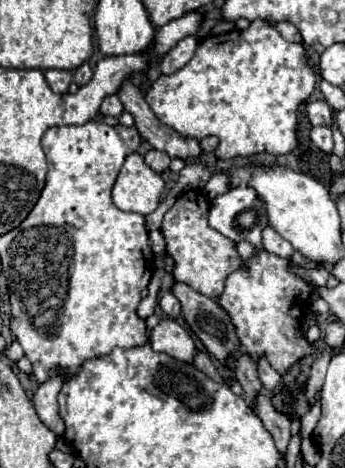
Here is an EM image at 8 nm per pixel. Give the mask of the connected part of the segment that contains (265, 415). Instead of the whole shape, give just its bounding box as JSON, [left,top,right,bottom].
[254,392,292,452]

